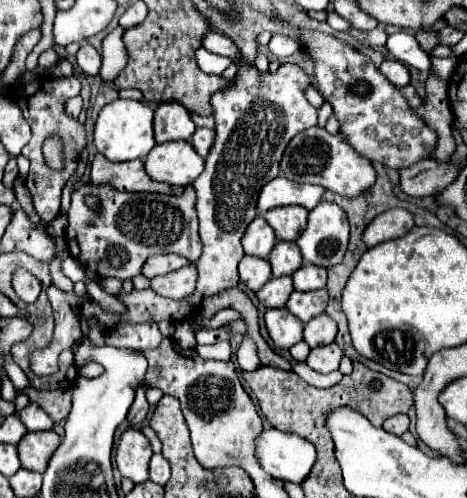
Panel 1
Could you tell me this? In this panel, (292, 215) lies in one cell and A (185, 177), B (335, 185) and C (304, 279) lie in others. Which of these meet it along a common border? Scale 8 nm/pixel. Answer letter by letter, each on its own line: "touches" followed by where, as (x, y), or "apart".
A: apart
B: apart
C: apart

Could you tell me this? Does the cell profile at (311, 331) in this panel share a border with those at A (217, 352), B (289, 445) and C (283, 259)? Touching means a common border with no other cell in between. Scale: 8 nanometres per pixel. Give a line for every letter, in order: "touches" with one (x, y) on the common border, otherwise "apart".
A: apart
B: apart
C: apart

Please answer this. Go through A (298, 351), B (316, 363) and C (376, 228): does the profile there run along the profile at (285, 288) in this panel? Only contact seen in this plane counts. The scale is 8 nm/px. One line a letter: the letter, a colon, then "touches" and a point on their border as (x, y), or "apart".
A: apart
B: apart
C: apart

